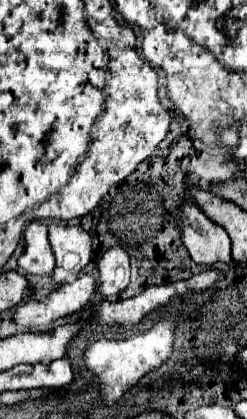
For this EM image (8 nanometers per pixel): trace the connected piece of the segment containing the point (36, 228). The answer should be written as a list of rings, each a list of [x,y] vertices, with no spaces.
[[[33,221],[25,229],[25,249],[19,255],[19,271],[25,275],[51,275],[55,257],[47,239],[47,225]]]

